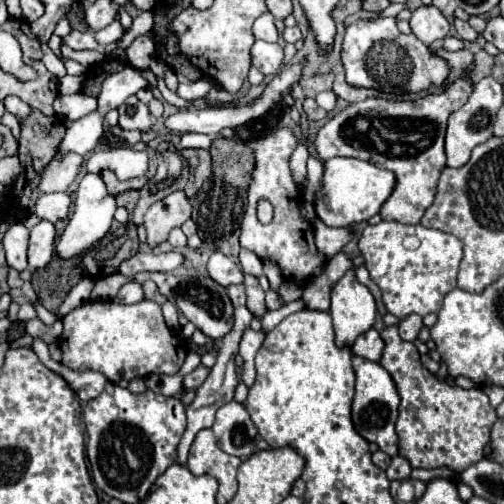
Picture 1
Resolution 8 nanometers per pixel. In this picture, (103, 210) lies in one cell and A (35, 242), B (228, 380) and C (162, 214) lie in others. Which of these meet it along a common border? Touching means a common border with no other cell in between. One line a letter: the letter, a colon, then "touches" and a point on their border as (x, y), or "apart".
A: touches (53, 245)
B: apart
C: apart

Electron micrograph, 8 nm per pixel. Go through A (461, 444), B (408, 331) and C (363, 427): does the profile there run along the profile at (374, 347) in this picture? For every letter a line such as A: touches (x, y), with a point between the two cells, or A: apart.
A: touches (384, 345)
B: apart
C: touches (365, 358)

